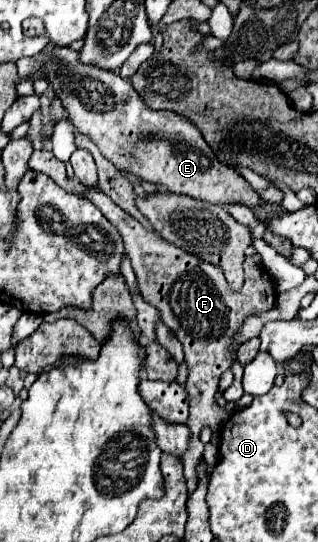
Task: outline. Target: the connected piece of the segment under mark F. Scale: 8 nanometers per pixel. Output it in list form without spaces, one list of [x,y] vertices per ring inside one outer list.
[[[51,150],[33,152],[29,158],[29,168],[35,172],[43,172],[51,176],[63,190],[89,198],[115,228],[123,236],[125,250],[131,258],[133,270],[137,274],[137,284],[143,298],[161,310],[161,320],[167,328],[173,330],[177,340],[183,344],[189,378],[185,390],[189,394],[189,422],[191,428],[191,446],[183,454],[185,478],[189,494],[195,492],[197,480],[197,466],[203,462],[203,442],[199,442],[199,432],[203,426],[211,426],[217,430],[229,418],[229,414],[215,404],[215,392],[219,388],[219,376],[225,370],[231,370],[233,362],[237,360],[237,348],[233,348],[233,336],[239,334],[247,316],[267,312],[275,306],[277,290],[271,274],[259,264],[259,256],[245,260],[245,284],[241,292],[233,292],[225,282],[221,268],[201,262],[197,256],[169,244],[167,240],[159,238],[159,234],[145,230],[133,216],[129,216],[123,208],[119,208],[105,192],[101,190],[87,190],[87,186],[79,186],[75,178],[65,174],[65,164],[59,162]]]

